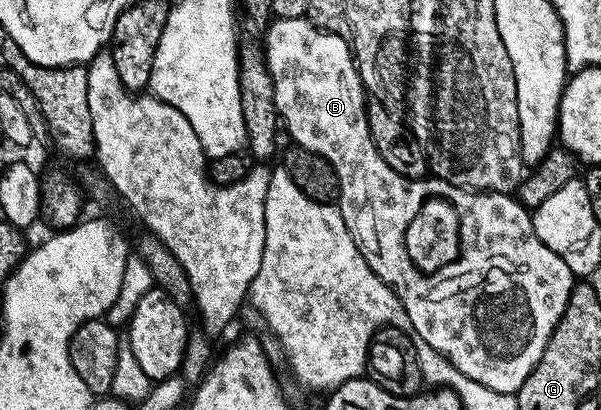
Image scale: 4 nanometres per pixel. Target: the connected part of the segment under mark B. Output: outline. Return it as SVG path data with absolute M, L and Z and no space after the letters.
M307 17L303 18L276 18L269 25L262 38L264 48L264 59L268 61L268 71L274 82L274 104L279 121L288 129L291 141L295 145L320 154L333 166L340 181L340 196L338 209L354 244L358 244L358 252L370 264L370 268L379 276L388 287L398 296L406 316L410 316L412 325L411 333L429 342L430 347L436 349L442 356L453 362L454 368L465 378L477 381L486 388L495 392L515 394L522 388L526 376L538 364L562 312L566 312L566 304L570 300L570 292L574 285L574 276L560 257L534 232L532 215L529 207L524 206L512 194L489 194L487 192L473 192L463 190L460 186L451 186L448 182L442 182L435 176L427 176L422 179L406 179L394 172L386 161L382 160L378 148L374 146L371 139L370 128L367 124L367 112L365 110L366 91L364 82L360 79L360 72L356 69L356 59L350 49L348 38L337 34L327 34L325 30L317 30Z

